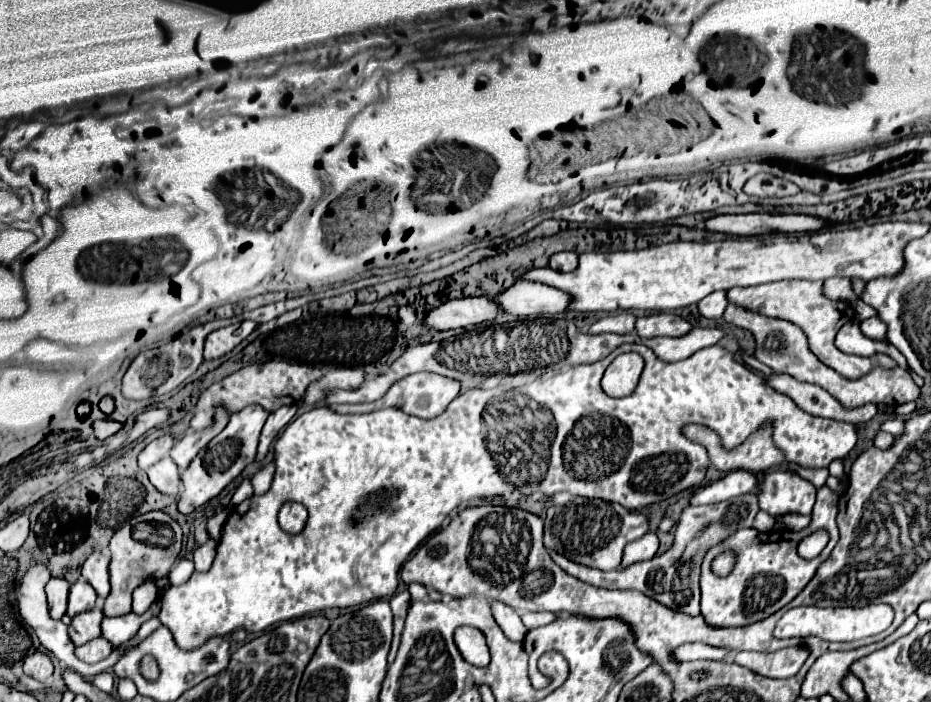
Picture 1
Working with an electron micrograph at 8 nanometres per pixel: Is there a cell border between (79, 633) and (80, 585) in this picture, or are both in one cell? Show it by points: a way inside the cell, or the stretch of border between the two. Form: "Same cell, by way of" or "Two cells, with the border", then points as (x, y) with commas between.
Two cells, with the border (72, 618), (74, 617), (74, 615), (77, 615), (78, 613), (89, 612), (90, 609), (94, 609), (95, 606), (99, 605)

